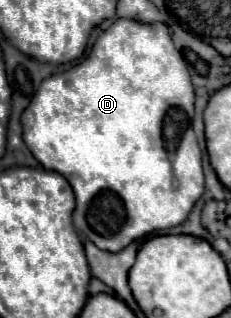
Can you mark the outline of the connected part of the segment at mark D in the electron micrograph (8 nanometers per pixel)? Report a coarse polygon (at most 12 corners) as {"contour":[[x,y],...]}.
{"contour":[[121,18],[23,140],[121,252],[205,190],[167,26]]}

